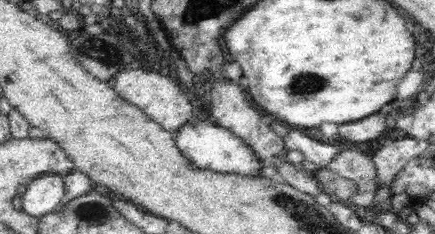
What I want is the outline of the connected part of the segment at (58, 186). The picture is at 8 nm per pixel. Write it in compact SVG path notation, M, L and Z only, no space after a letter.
M42 174L27 184L22 196L23 211L39 218L48 212L56 211L64 196L65 184L61 175Z

